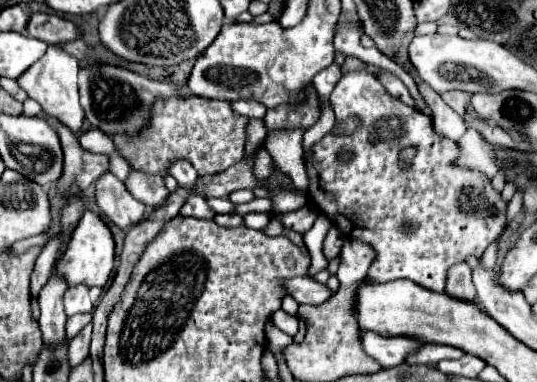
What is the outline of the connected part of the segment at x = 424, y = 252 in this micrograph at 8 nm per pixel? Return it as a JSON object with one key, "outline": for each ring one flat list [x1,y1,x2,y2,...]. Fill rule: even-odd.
{"outline":[[366,70,344,74,332,90,330,104,338,122,346,120,348,116,360,116,362,128,350,136,326,134,316,146,312,146,310,154,306,156,306,170,310,174,308,196,338,226,344,236,360,238,372,244,378,258,368,270,370,284,408,278,428,290,444,292,448,268,456,262,466,260,468,254,482,256,488,244,502,234,506,202,482,174,458,168,454,164,454,160,458,158,456,142,440,138,426,114,420,114,418,110,390,96,374,74],[406,146,416,146,418,152,410,168,402,170,398,154],[340,152,350,152,352,158,348,162,342,162]]}

